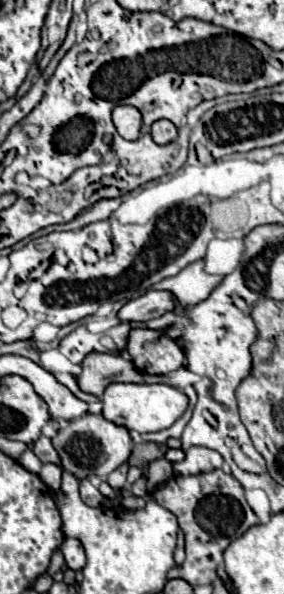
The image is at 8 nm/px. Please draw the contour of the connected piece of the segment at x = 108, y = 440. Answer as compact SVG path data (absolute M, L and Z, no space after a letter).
M86 413L80 419L68 421L68 425L62 427L56 433L56 437L52 437L52 445L60 457L60 463L58 465L44 463L40 477L52 491L58 491L62 485L62 473L72 473L78 481L86 479L86 475L106 477L108 473L112 473L122 463L128 463L134 443L130 439L130 433L126 427L114 425L112 421L106 421L102 415Z

